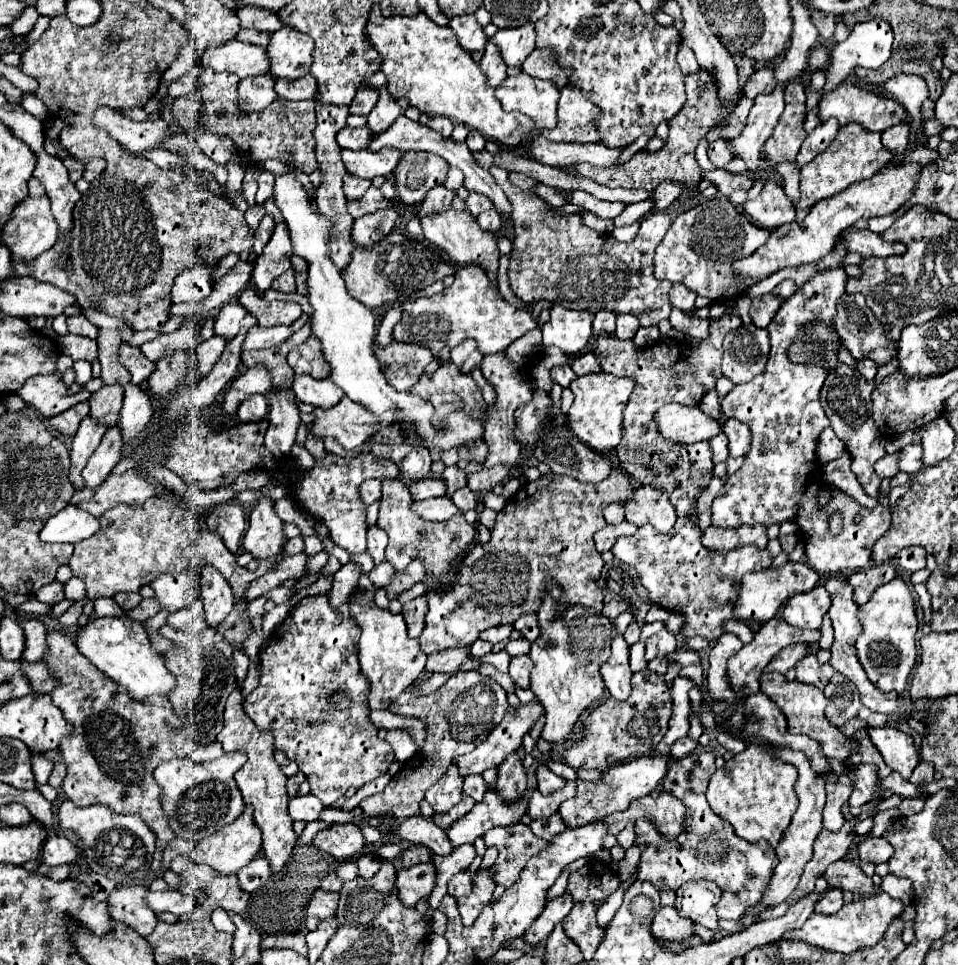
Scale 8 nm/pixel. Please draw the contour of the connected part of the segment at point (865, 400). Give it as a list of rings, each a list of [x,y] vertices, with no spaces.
[[[841,365],[835,371],[827,373],[825,385],[821,389],[821,407],[831,421],[831,429],[837,433],[837,437],[845,443],[853,457],[853,473],[857,475],[859,483],[863,485],[865,493],[869,497],[879,497],[879,485],[881,479],[875,475],[873,465],[877,459],[885,455],[885,439],[877,437],[877,427],[871,417],[871,391],[875,387],[875,381],[865,381],[855,369]]]

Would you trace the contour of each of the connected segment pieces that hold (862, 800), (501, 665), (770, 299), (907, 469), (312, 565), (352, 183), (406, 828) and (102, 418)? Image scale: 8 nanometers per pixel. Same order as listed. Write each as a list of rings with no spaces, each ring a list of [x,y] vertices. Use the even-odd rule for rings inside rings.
[[[855,765],[855,769],[849,773],[849,777],[855,781],[853,795],[849,797],[849,803],[853,807],[871,803],[879,795],[881,785],[879,785],[879,777],[877,777],[877,769],[873,765]]]
[[[502,650],[498,653],[490,652],[485,656],[480,657],[479,660],[483,663],[493,665],[500,673],[508,673],[511,657],[506,650]]]
[[[761,295],[753,299],[753,305],[749,309],[749,315],[753,319],[753,323],[761,329],[765,329],[769,325],[769,321],[773,319],[773,315],[777,313],[777,309],[781,307],[783,299],[775,297],[775,295]]]
[[[907,445],[899,451],[899,471],[907,473],[907,475],[913,475],[915,471],[919,471],[919,465],[921,465],[921,445]]]
[[[320,552],[314,556],[310,556],[307,564],[307,573],[301,577],[301,579],[307,577],[310,574],[318,573],[327,563],[329,554],[327,552]]]
[[[349,173],[345,175],[345,181],[343,181],[343,189],[345,189],[345,197],[349,201],[355,201],[359,197],[363,197],[363,193],[369,189],[371,181],[361,181],[359,177],[349,177]]]
[[[415,815],[415,817],[409,817],[409,819],[401,821],[399,827],[395,829],[395,835],[399,839],[421,843],[421,845],[429,847],[437,855],[445,855],[445,853],[453,851],[449,839],[445,835],[445,829],[437,827],[433,823],[433,819],[429,819],[429,817]]]
[[[103,385],[99,391],[91,393],[89,399],[91,405],[91,417],[97,421],[97,425],[115,427],[119,419],[119,409],[123,405],[123,389],[121,385]]]

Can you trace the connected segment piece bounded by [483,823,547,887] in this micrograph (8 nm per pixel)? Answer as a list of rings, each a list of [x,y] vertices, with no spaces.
[[[523,823],[495,827],[483,835],[483,841],[487,847],[499,849],[499,857],[489,869],[489,873],[497,883],[505,887],[511,887],[519,879],[519,873],[529,861],[529,857],[533,857],[547,845],[547,841],[535,837],[531,829]]]

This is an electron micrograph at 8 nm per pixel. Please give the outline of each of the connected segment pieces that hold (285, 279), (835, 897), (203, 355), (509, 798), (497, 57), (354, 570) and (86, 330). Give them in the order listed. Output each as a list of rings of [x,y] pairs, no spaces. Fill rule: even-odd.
[[[291,267],[281,277],[277,277],[273,283],[273,289],[283,291],[283,293],[295,293],[295,269]]]
[[[829,889],[821,901],[817,901],[815,911],[823,915],[833,915],[843,907],[843,893],[841,889]]]
[[[213,335],[211,339],[203,341],[197,347],[197,353],[194,353],[193,361],[196,364],[197,371],[199,371],[199,375],[205,375],[205,373],[209,373],[209,369],[213,369],[213,365],[221,357],[225,345],[227,345],[227,341],[221,335]]]
[[[511,753],[499,765],[499,777],[497,777],[497,783],[495,783],[495,793],[505,803],[513,803],[521,797],[521,793],[525,789],[527,789],[527,773],[525,773],[523,763],[517,757],[517,753]]]
[[[489,41],[485,47],[485,55],[481,59],[481,69],[489,79],[491,87],[497,87],[503,83],[503,79],[507,77],[507,65],[505,61],[501,61],[501,53],[497,53],[497,47]]]
[[[347,563],[339,569],[339,573],[333,575],[333,589],[329,591],[329,603],[333,607],[339,607],[347,601],[351,591],[357,589],[361,577],[361,565]]]
[[[71,315],[71,317],[67,317],[67,329],[69,329],[69,333],[85,335],[89,339],[97,337],[97,327],[91,325],[83,315]]]

